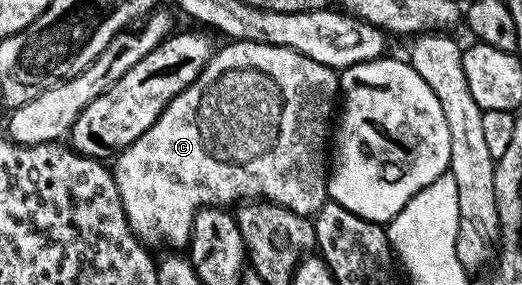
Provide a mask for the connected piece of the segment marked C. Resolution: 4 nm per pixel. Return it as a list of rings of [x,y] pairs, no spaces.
[[[232,41],[215,50],[206,67],[198,77],[190,83],[170,102],[158,115],[158,119],[134,143],[115,154],[110,168],[112,178],[118,187],[118,195],[122,199],[124,214],[128,220],[128,226],[133,233],[144,242],[145,246],[153,247],[161,241],[164,245],[173,245],[173,250],[180,249],[189,244],[192,239],[192,224],[196,218],[196,212],[205,207],[232,207],[245,199],[259,199],[261,201],[272,201],[274,204],[288,208],[300,216],[311,218],[316,214],[324,202],[329,200],[328,196],[328,174],[330,172],[330,157],[328,161],[328,149],[330,153],[330,126],[334,121],[334,110],[338,105],[338,94],[340,91],[340,79],[337,70],[326,67],[322,63],[314,63],[306,55],[302,55],[293,49],[267,45],[266,43],[254,43],[253,41]]]

